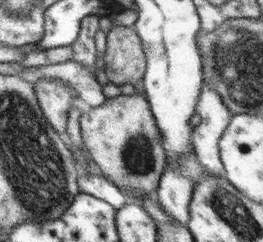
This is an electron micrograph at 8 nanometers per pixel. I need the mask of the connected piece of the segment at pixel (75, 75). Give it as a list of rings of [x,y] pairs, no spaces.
[[[75,61],[50,64],[43,67],[30,67],[25,71],[16,74],[20,79],[35,82],[37,79],[56,77],[68,83],[79,97],[91,107],[102,104],[106,97],[101,87],[93,76],[92,72],[87,71],[83,65]]]

